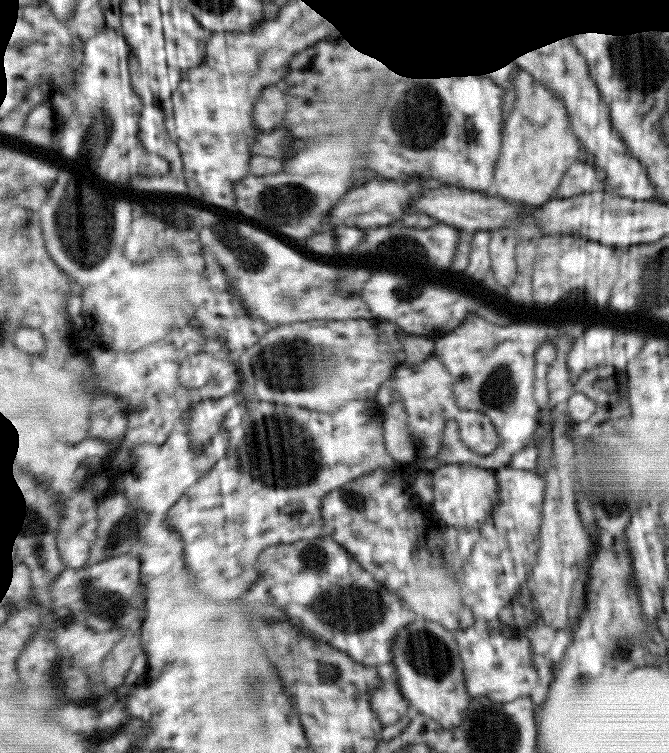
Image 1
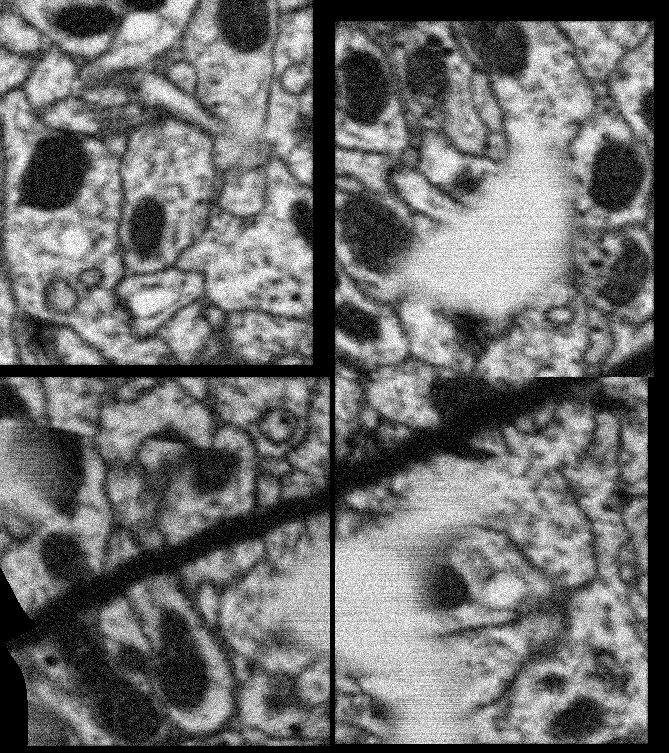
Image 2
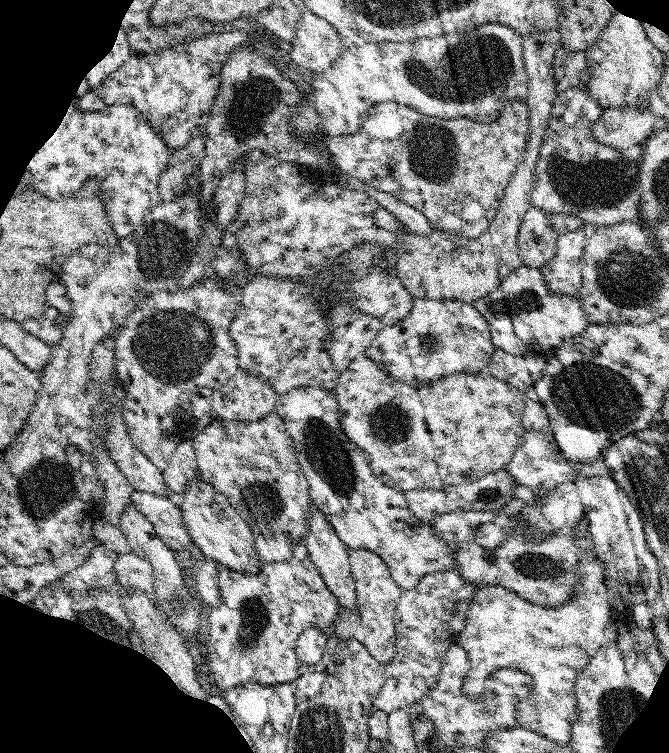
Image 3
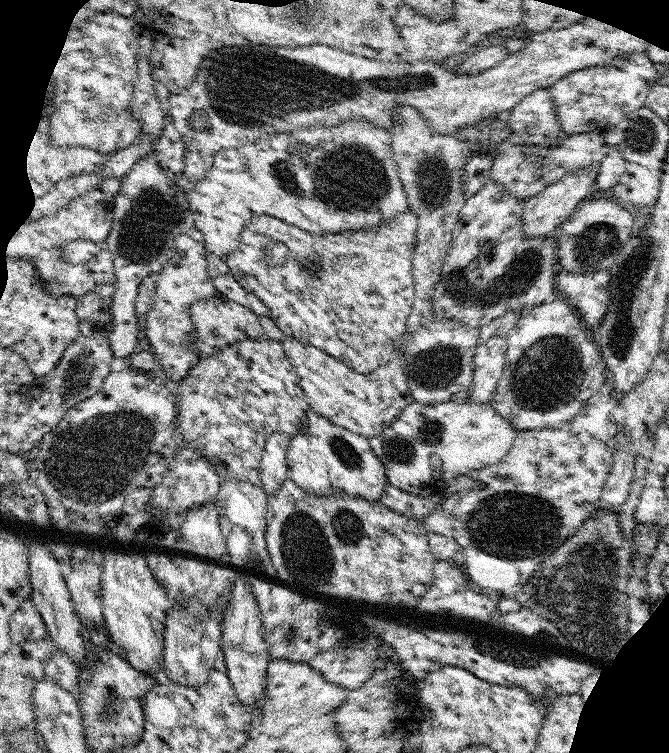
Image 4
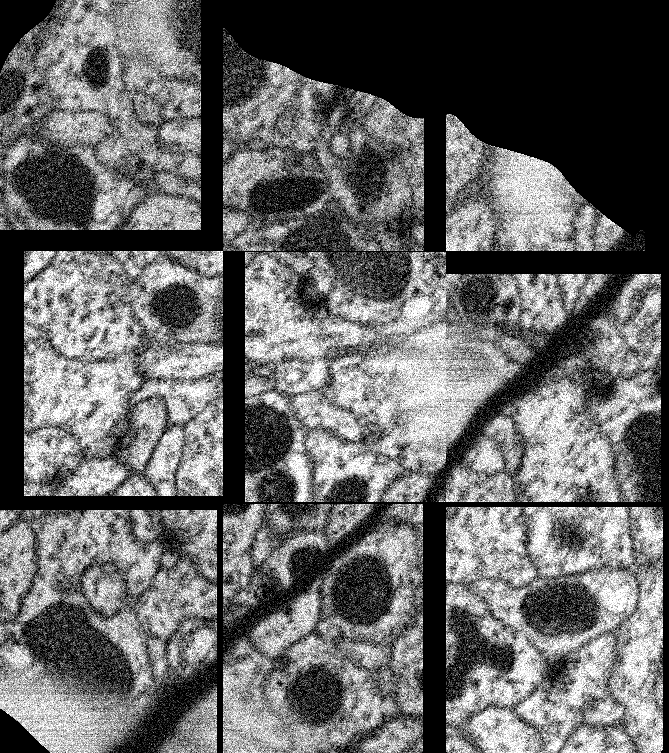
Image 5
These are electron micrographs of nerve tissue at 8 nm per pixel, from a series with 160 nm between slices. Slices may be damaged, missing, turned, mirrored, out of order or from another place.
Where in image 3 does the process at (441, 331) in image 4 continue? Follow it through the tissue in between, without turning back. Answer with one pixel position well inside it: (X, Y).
(536, 239)

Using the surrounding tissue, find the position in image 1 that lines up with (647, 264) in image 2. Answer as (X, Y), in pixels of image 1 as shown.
(126, 216)

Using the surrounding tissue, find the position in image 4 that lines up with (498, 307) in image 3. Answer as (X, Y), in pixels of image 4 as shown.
(398, 447)

